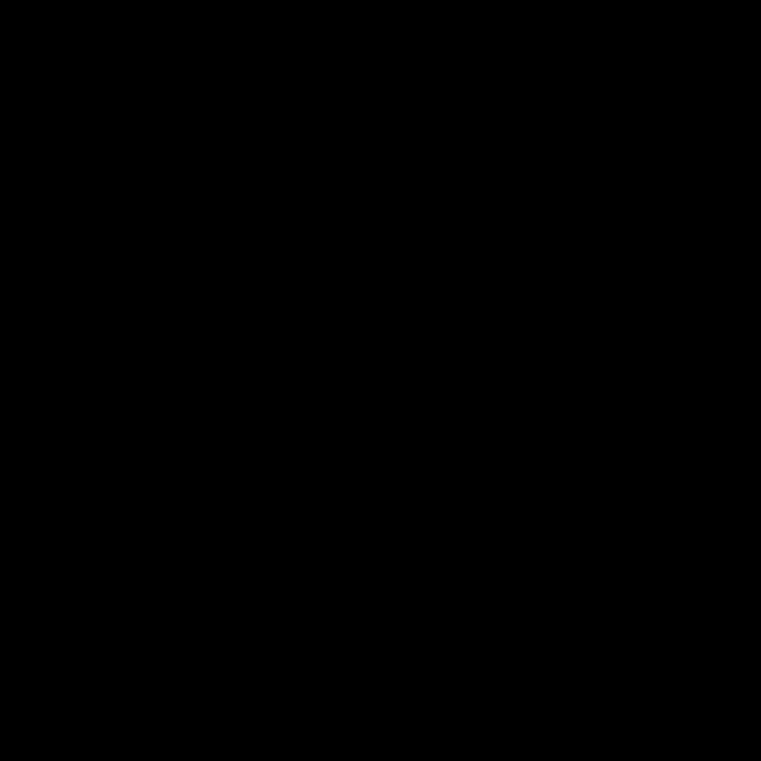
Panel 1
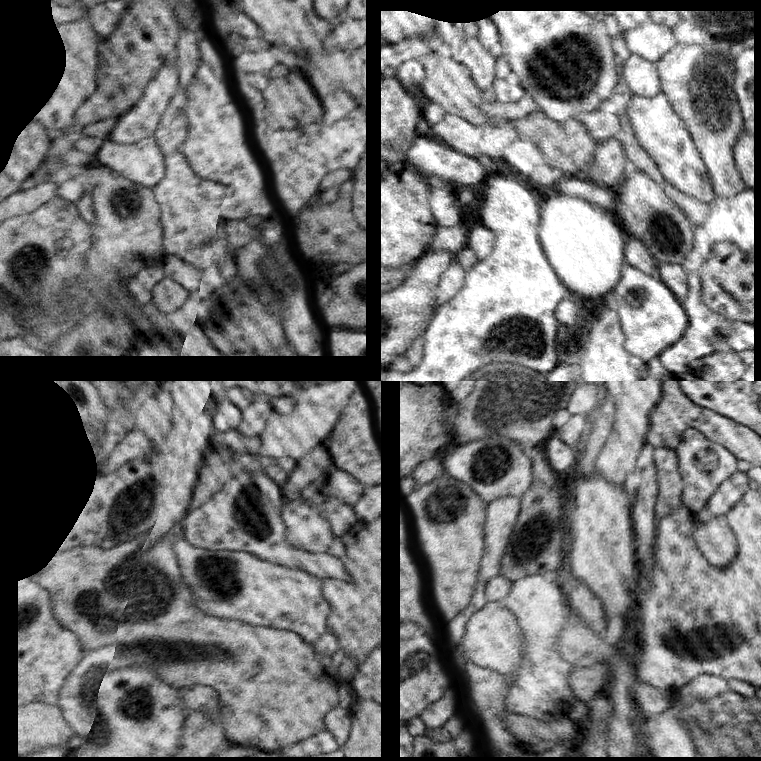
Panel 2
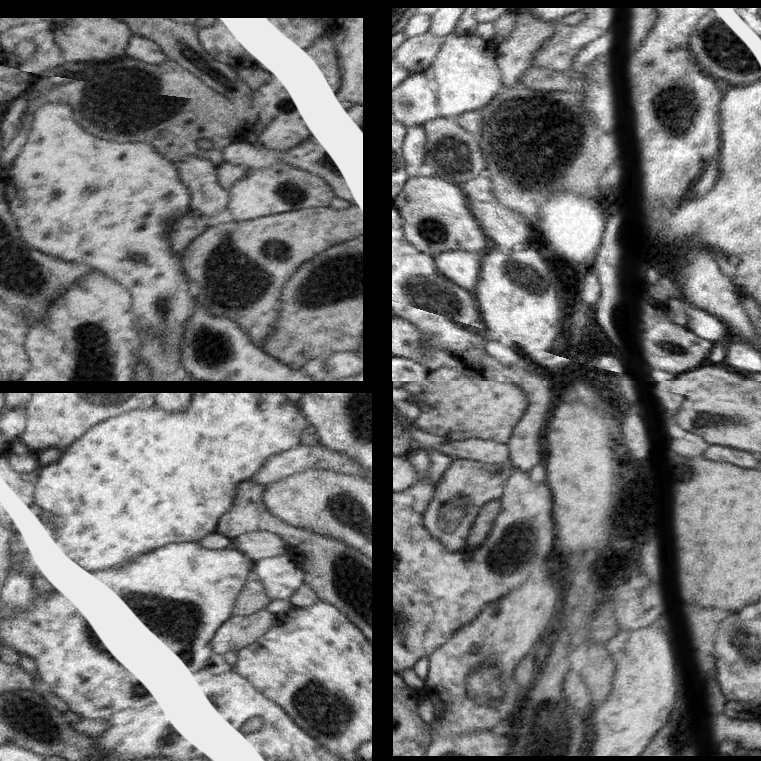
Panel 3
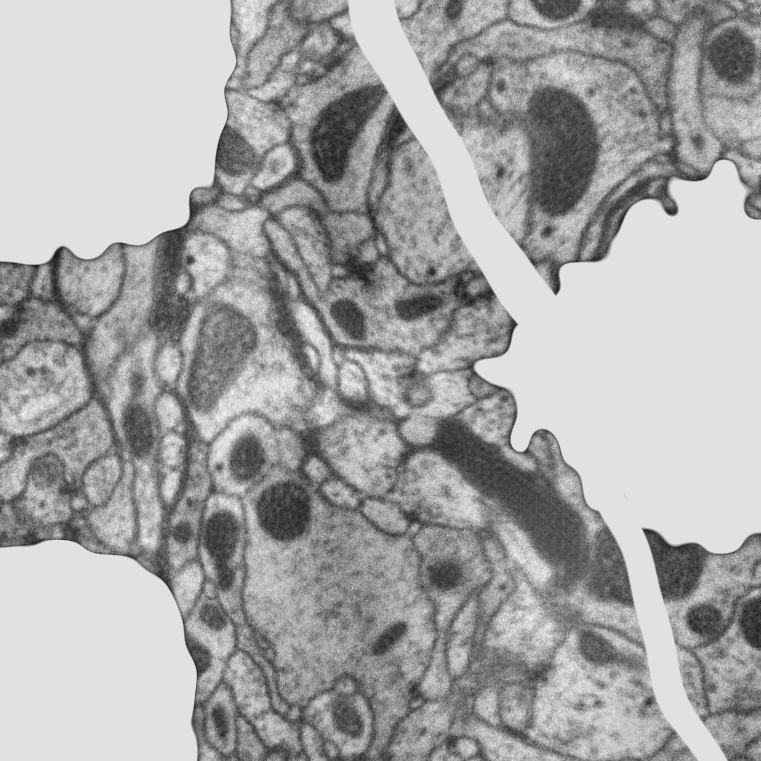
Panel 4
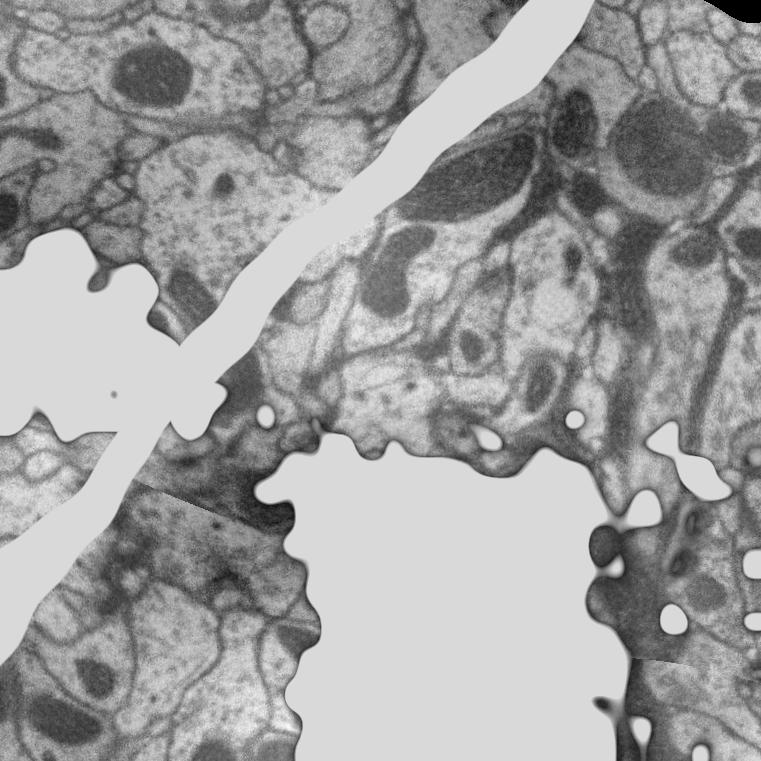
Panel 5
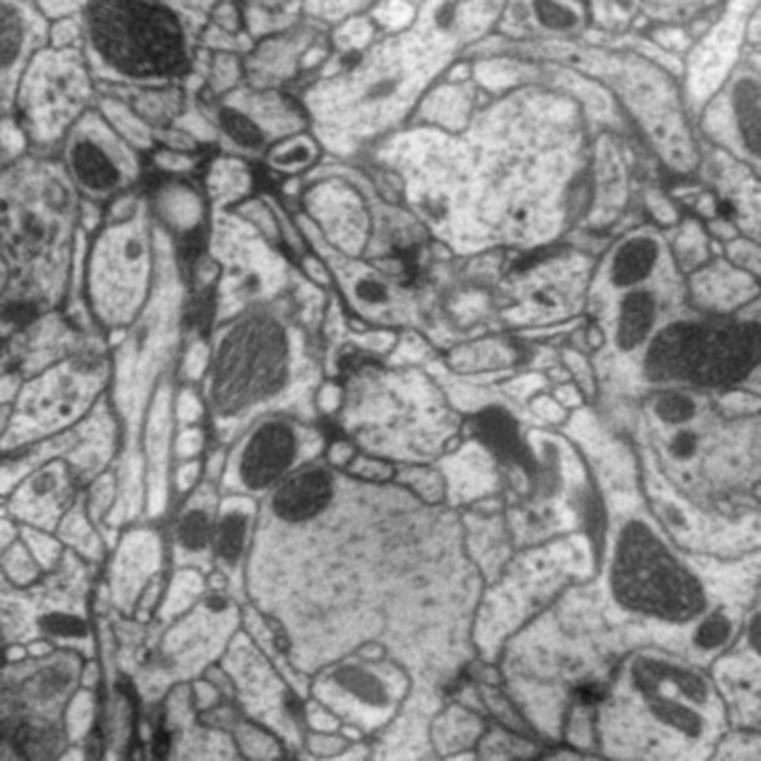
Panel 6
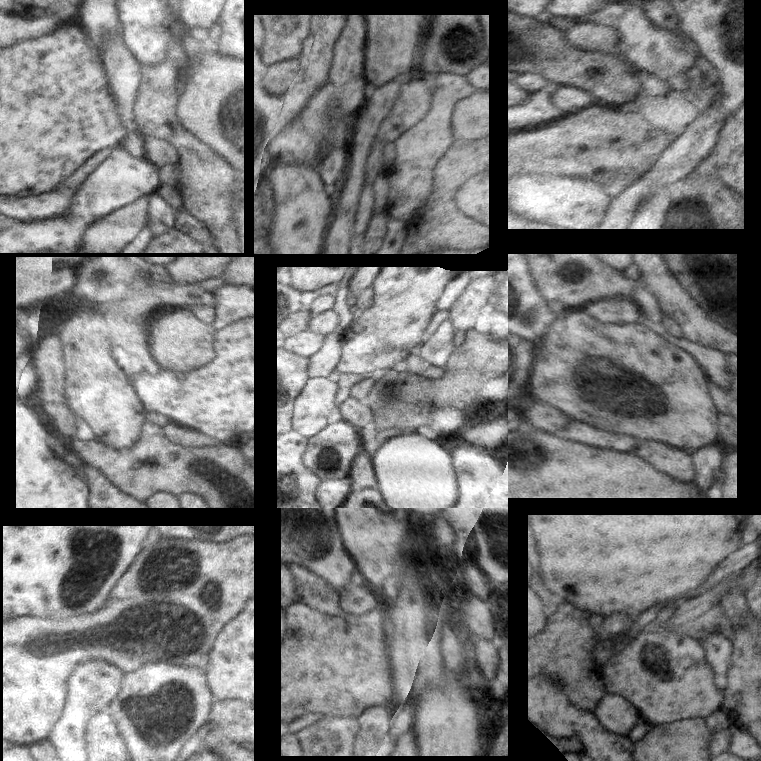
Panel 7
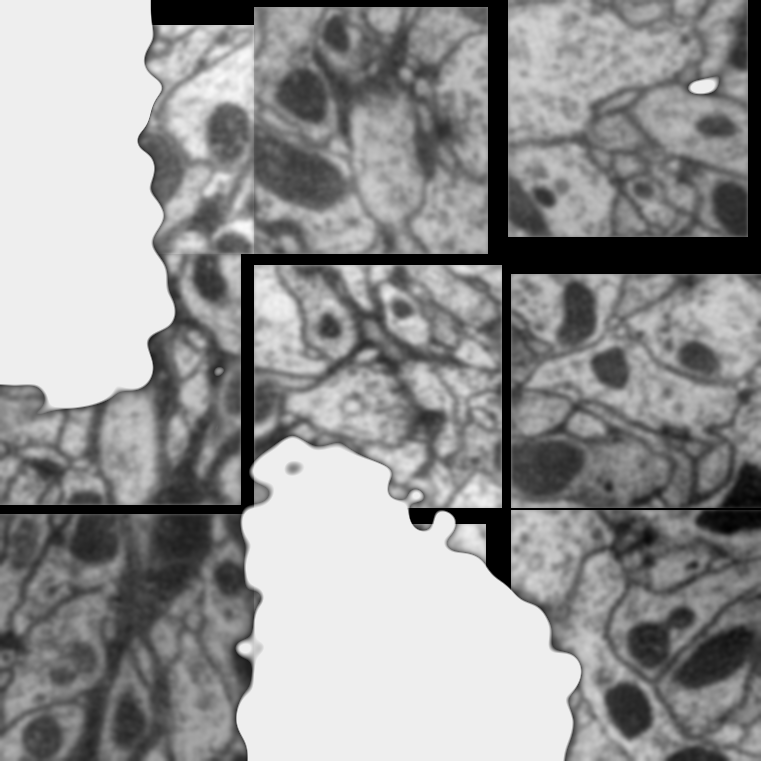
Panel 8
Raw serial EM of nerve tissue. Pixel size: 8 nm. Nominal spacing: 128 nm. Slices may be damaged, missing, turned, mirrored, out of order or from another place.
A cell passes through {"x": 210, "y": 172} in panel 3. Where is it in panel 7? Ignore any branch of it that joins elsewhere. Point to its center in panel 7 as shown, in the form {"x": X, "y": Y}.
{"x": 563, "y": 201}

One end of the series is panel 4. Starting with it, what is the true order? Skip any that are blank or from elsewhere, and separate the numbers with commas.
4, 6, 2, 7, 3, 8, 5

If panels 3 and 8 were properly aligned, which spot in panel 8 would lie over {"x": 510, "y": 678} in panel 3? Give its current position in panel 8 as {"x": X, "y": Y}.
{"x": 93, "y": 643}

